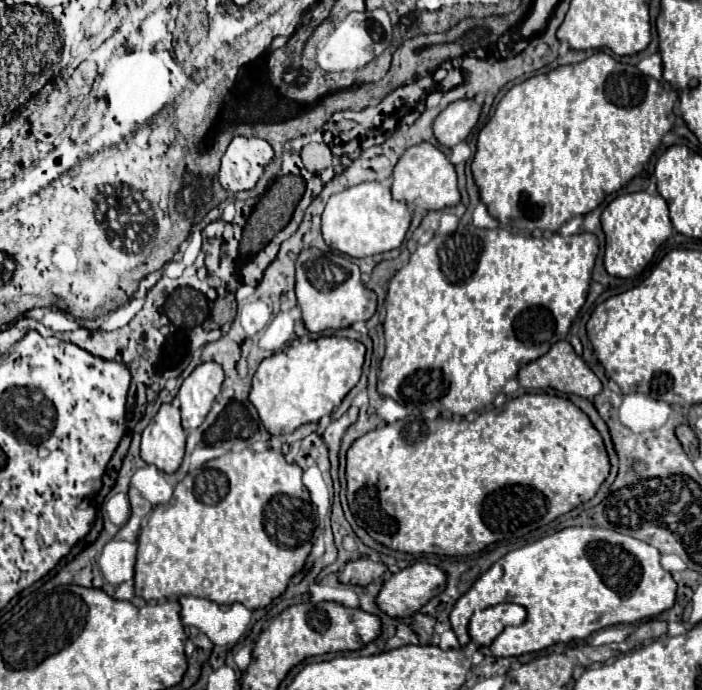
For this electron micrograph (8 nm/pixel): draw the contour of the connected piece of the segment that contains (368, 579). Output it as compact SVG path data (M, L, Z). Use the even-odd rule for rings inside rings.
M359 558L355 562L347 562L343 572L339 574L341 584L351 584L351 586L367 586L375 580L379 580L385 572L385 564L381 562L371 562L369 558Z

